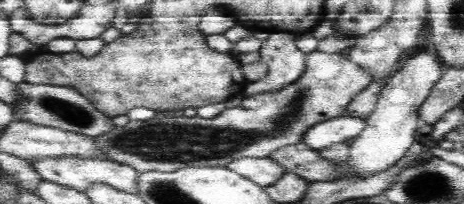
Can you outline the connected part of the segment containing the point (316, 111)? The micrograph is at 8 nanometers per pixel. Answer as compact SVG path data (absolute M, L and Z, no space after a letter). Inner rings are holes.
M426 22L416 32L412 47L396 58L393 70L386 75L376 75L367 67L350 62L336 53L314 51L307 53L307 71L296 82L278 90L262 90L245 95L239 106L226 109L217 117L188 118L183 115L155 116L146 121L131 120L125 126L117 126L107 135L95 139L114 161L135 167L142 174L156 170L168 173L185 166L227 167L245 157L269 157L284 149L284 146L304 142L308 132L321 122L343 117L355 96L366 92L370 86L380 84L380 88L383 88L386 80L398 73L408 61L422 56L430 48L432 37Z

